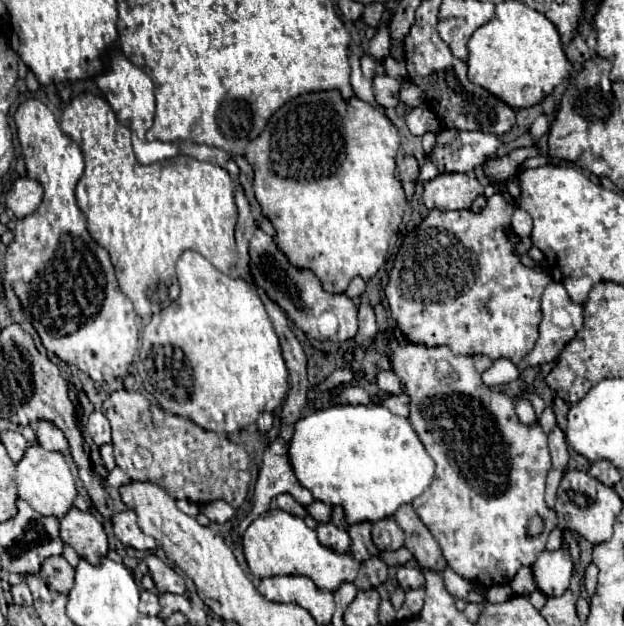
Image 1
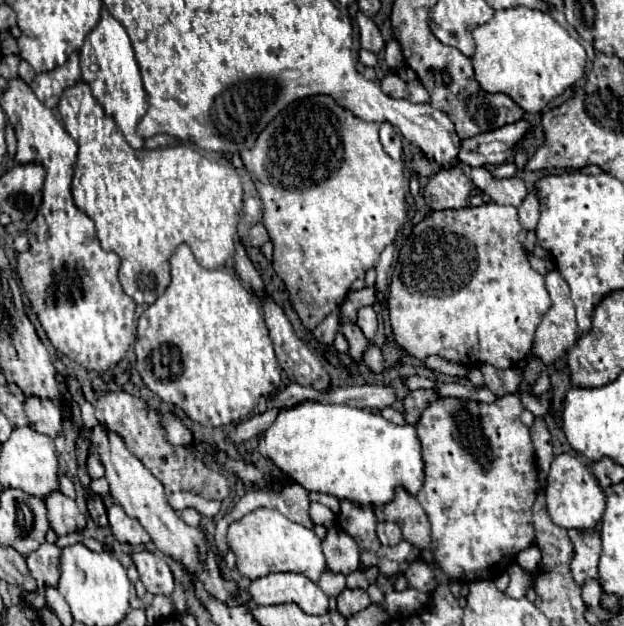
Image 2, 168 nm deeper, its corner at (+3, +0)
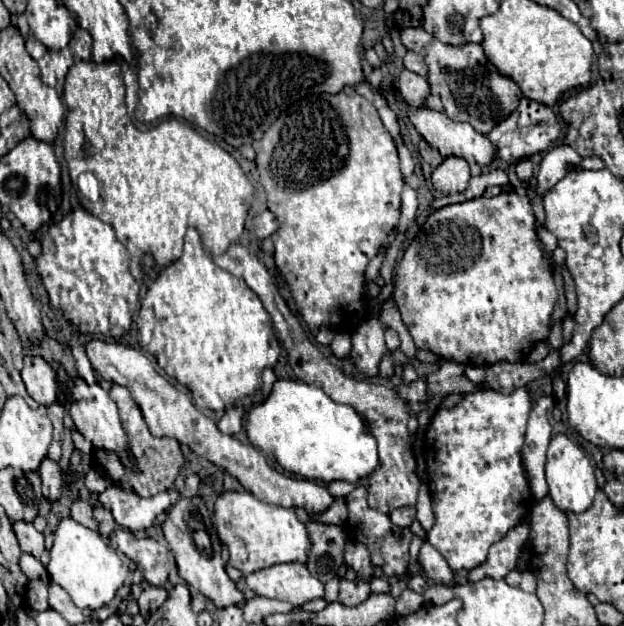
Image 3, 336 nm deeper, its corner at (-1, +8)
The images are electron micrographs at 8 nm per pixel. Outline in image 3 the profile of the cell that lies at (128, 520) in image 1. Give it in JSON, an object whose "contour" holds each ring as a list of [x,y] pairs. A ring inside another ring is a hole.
{"contour":[[[108,487],[99,495],[101,504],[112,511],[116,523],[130,531],[146,531],[156,515],[164,513],[178,499],[178,491],[162,491],[150,499],[142,499],[122,487]]]}

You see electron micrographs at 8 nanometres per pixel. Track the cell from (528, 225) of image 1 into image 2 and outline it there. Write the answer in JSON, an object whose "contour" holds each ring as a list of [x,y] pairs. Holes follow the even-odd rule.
{"contour":[[[528,193],[528,197],[522,201],[522,205],[518,207],[518,219],[520,219],[520,225],[526,229],[526,231],[534,231],[536,229],[536,223],[538,223],[538,199],[534,193]]]}

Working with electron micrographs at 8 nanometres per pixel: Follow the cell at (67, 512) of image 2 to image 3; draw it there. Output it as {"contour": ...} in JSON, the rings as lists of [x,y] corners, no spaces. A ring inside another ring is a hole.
{"contour":[[[44,457],[40,467],[38,467],[38,475],[42,479],[42,493],[46,499],[56,501],[62,495],[62,487],[64,487],[64,479],[62,479],[62,471],[58,467],[56,461],[52,461],[50,457]]]}

